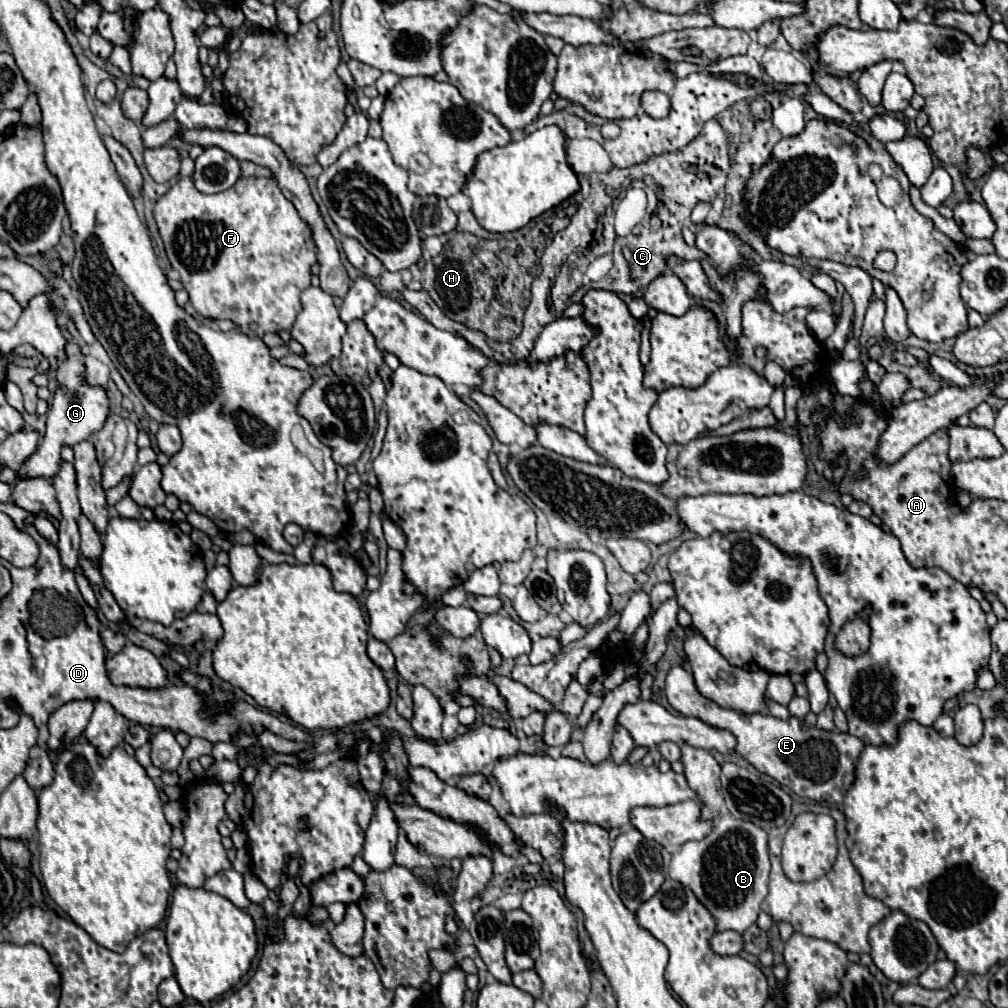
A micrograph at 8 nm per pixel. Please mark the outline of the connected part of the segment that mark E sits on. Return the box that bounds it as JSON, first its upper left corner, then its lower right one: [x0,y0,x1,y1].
[665,666,865,804]

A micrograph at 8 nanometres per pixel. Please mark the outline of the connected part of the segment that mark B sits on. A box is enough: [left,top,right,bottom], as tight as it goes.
[669,812,769,934]

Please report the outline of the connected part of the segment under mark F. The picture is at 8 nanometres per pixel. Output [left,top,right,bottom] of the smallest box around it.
[153,178,315,338]

